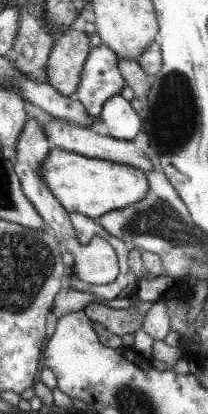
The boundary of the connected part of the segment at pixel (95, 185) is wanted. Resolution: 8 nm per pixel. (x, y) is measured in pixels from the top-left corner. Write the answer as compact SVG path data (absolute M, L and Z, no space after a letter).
M51 146L40 164L40 177L55 200L69 213L76 212L90 219L105 215L145 198L149 183L145 172L129 164L99 160Z

